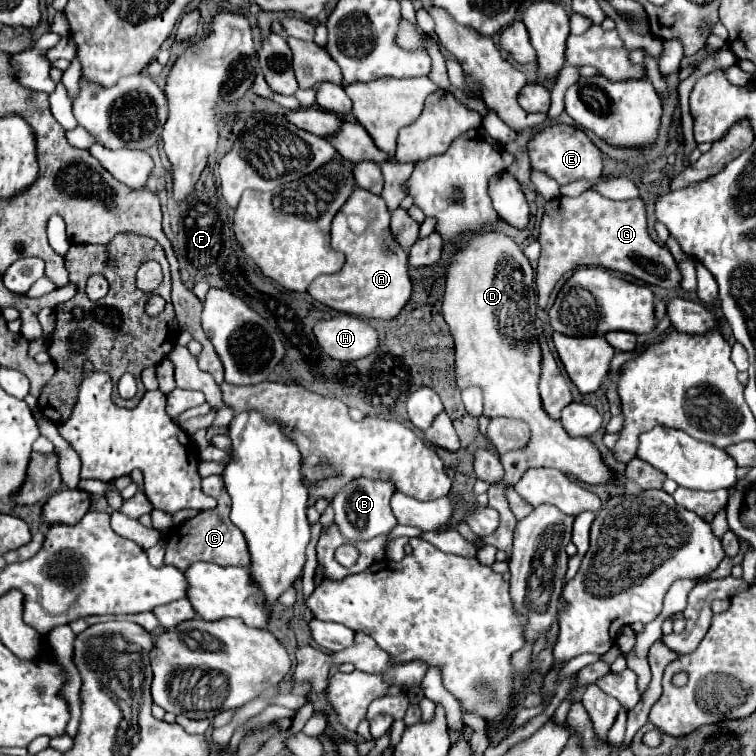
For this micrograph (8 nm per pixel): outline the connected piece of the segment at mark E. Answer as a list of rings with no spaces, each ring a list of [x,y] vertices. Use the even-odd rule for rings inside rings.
[[[569,124],[549,126],[531,138],[527,148],[531,156],[531,166],[549,174],[559,184],[567,184],[583,178],[589,182],[595,182],[603,174],[603,156],[581,128],[575,128]]]

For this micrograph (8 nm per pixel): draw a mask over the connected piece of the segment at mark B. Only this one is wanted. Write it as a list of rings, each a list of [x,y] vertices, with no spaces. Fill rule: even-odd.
[[[359,478],[357,482],[345,486],[345,490],[341,490],[331,504],[339,532],[349,538],[349,542],[367,542],[375,536],[389,534],[397,526],[397,520],[389,508],[389,498],[393,492],[395,490],[389,482],[369,482],[367,478]]]

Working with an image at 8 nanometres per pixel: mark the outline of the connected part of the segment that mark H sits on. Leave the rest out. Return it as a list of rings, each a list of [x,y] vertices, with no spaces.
[[[349,314],[319,320],[313,334],[327,356],[345,362],[369,356],[379,344],[377,332],[365,320]]]

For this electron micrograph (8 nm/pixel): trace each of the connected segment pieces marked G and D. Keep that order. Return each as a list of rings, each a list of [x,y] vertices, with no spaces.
[[[587,190],[577,198],[559,196],[545,206],[539,242],[541,258],[535,270],[535,282],[541,308],[547,306],[547,298],[557,280],[575,266],[603,266],[661,288],[681,286],[681,270],[669,252],[669,246],[653,242],[647,234],[641,198],[609,200],[593,190]]]
[[[481,230],[477,234],[467,234],[461,238],[457,246],[457,254],[451,260],[447,268],[447,284],[445,284],[445,300],[443,300],[443,316],[447,326],[451,328],[451,336],[455,340],[455,382],[457,388],[469,388],[469,386],[479,386],[485,398],[485,416],[487,418],[521,418],[523,422],[529,424],[531,438],[529,442],[519,448],[511,450],[507,454],[501,454],[501,464],[503,464],[503,478],[495,484],[491,484],[488,491],[488,506],[493,506],[500,516],[500,524],[496,532],[489,536],[479,537],[481,544],[491,545],[498,550],[507,553],[507,560],[512,553],[513,533],[517,525],[516,518],[513,518],[509,502],[507,502],[507,488],[515,484],[521,474],[527,468],[537,468],[537,466],[547,466],[547,468],[557,468],[559,472],[577,478],[579,482],[585,482],[589,486],[625,486],[625,478],[619,478],[601,458],[601,452],[589,438],[571,438],[559,420],[553,420],[541,402],[539,396],[539,378],[541,378],[541,344],[539,336],[541,330],[537,328],[537,296],[533,290],[533,268],[525,254],[519,250],[519,246],[507,238],[505,234],[497,230]]]

